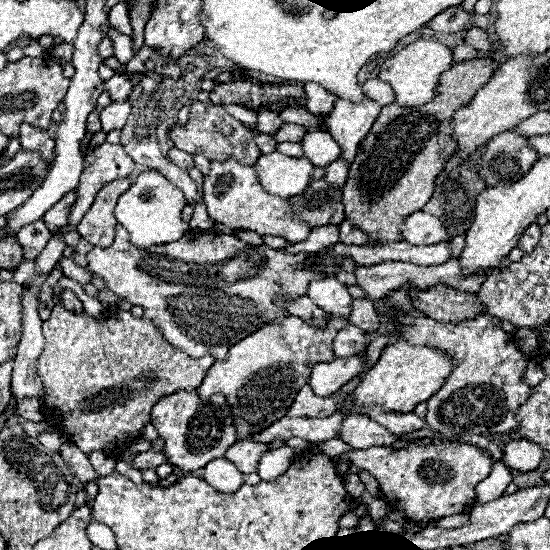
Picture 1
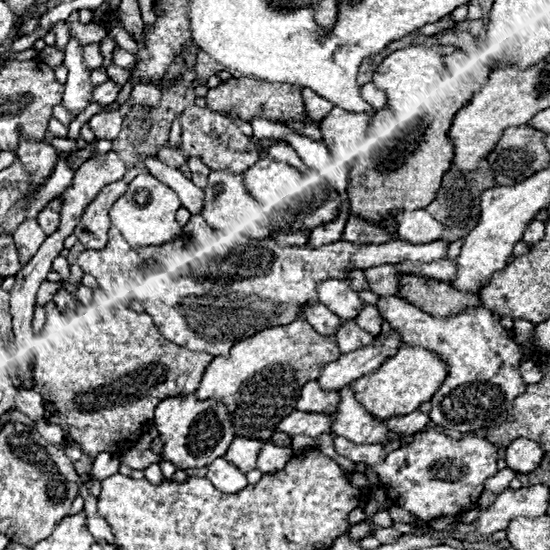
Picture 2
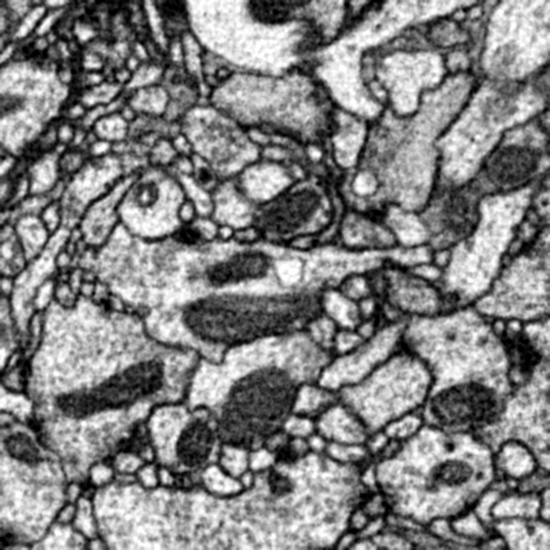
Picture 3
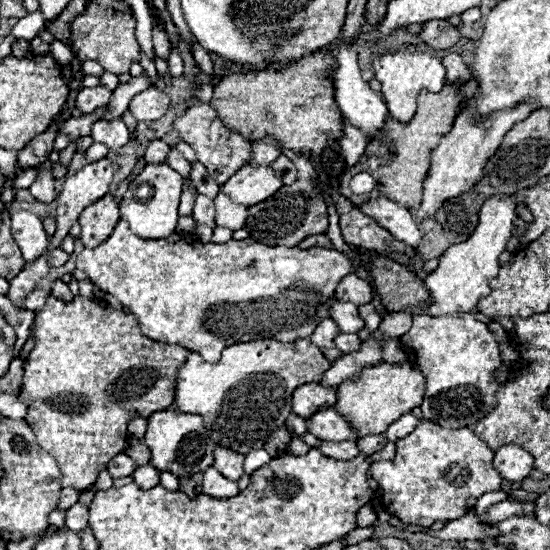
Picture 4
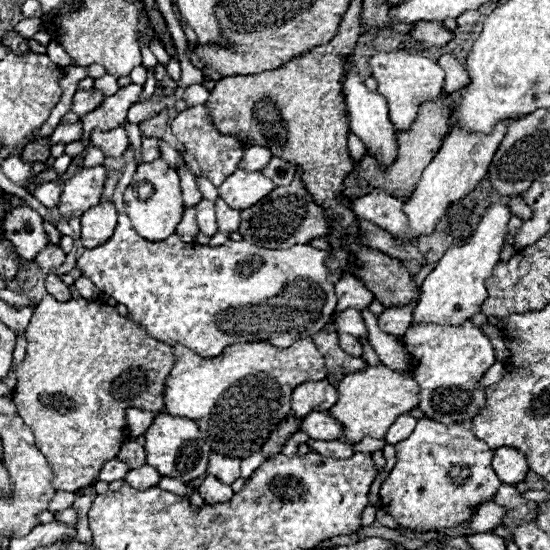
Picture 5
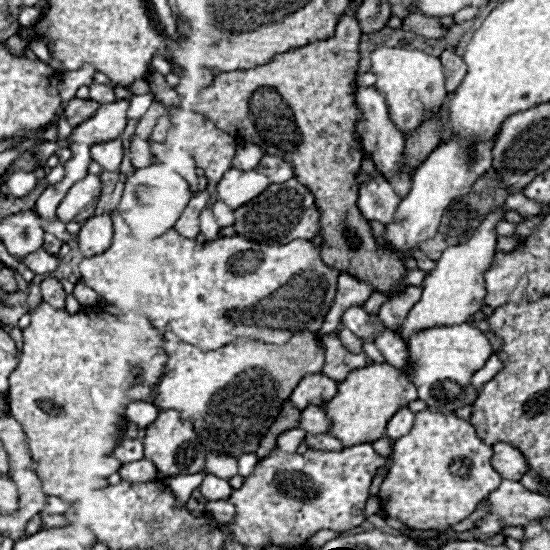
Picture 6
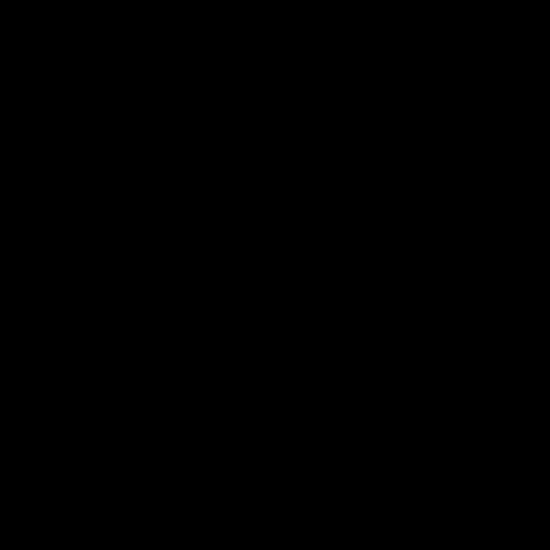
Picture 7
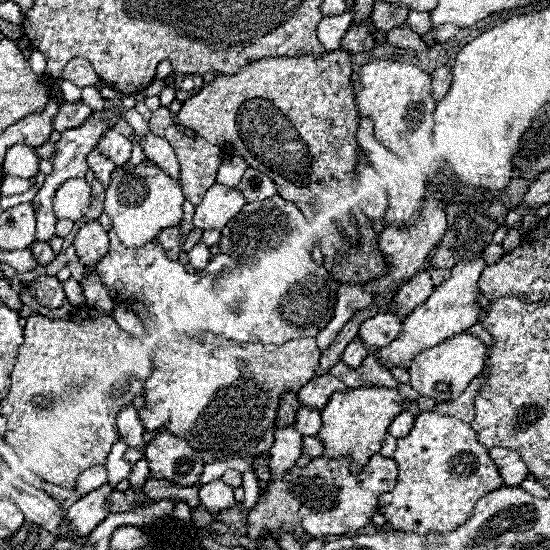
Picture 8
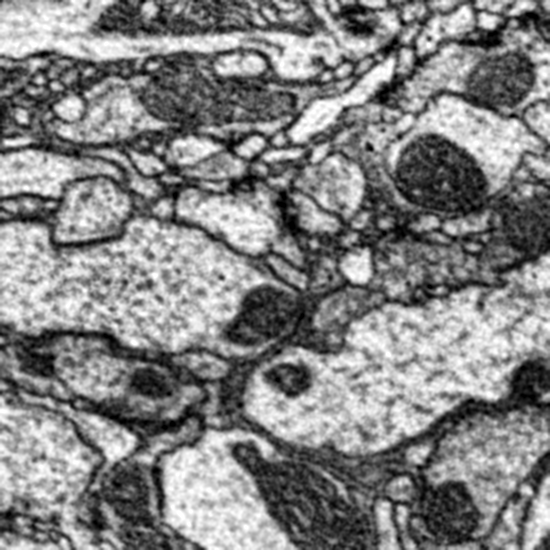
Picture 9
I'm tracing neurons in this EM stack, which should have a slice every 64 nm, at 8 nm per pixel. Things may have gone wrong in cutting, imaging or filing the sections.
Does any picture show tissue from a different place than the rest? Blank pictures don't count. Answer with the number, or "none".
9

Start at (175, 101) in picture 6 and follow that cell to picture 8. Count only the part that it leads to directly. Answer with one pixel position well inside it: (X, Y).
(311, 99)

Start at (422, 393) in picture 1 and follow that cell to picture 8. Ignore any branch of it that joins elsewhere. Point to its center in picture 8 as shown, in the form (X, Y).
(353, 425)

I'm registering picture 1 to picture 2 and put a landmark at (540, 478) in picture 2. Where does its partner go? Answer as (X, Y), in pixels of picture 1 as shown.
(535, 481)

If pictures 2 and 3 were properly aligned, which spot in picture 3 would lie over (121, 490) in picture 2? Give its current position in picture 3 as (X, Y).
(116, 493)

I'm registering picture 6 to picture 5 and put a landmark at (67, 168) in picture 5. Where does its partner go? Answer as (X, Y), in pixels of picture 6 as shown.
(66, 174)

